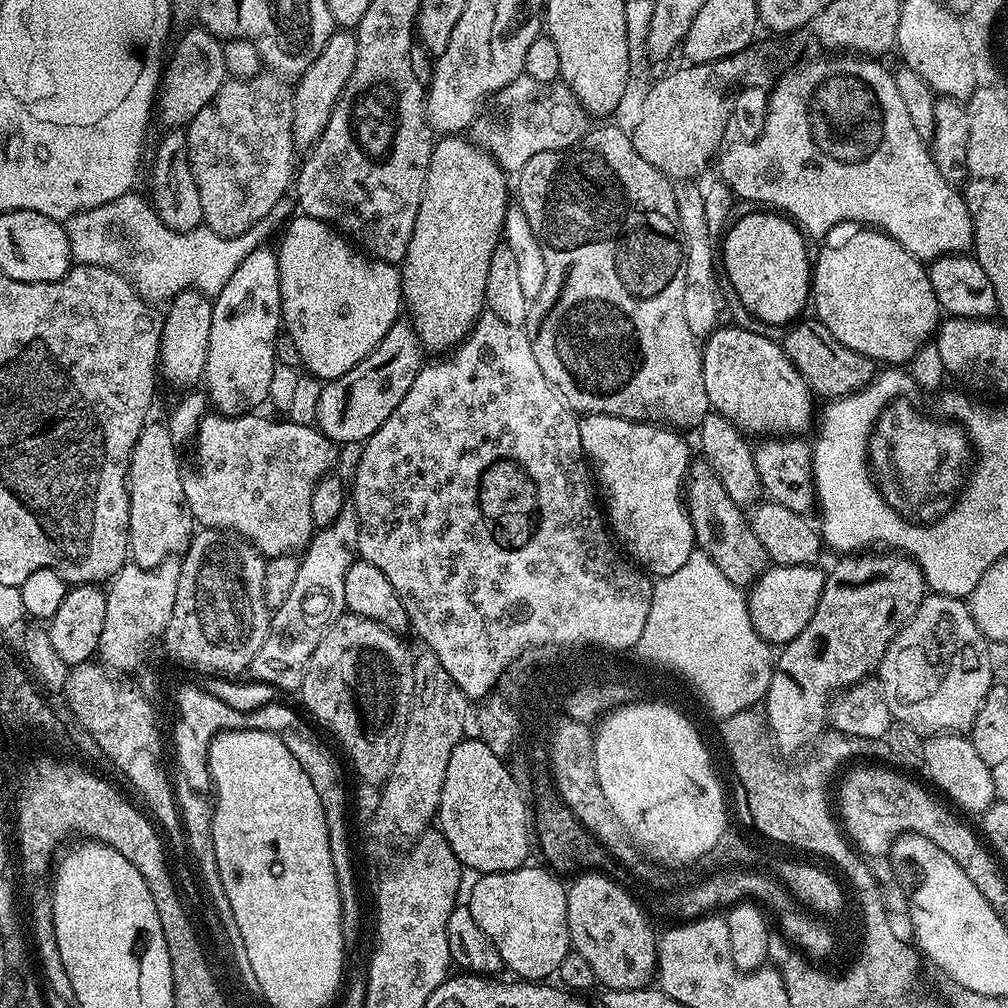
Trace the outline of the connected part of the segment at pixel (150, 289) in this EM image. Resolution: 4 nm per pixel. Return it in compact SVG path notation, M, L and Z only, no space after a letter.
M131 192L120 196L114 203L80 212L67 221L66 227L72 259L76 264L111 268L131 281L136 292L149 304L164 304L190 288L209 298L217 296L246 257L263 247L266 238L274 229L281 229L293 212L293 199L287 196L279 199L266 218L242 235L226 236L204 224L181 233L165 226L145 195L142 197L138 192Z

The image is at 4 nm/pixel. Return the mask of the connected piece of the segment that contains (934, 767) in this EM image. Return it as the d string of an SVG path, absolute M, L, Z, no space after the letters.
M937 734L924 740L923 771L957 804L968 812L984 813L997 799L993 765L982 762L971 739L964 734Z

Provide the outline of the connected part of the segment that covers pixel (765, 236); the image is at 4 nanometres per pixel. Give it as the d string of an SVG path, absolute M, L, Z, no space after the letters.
M752 211L756 212L740 221L737 219L722 237L722 272L728 275L727 287L738 294L751 316L764 324L788 326L810 300L810 256L808 260L808 248L804 245L806 236L791 219L775 211Z

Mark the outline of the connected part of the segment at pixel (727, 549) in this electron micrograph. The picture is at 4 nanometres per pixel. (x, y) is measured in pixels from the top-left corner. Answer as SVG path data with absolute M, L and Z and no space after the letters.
M706 462L693 463L690 475L686 480L686 503L688 517L694 526L696 548L704 552L734 582L734 586L747 589L756 583L770 566L766 550L762 550L762 542L752 533L752 525L745 509L726 494L722 482L714 474L714 470Z

